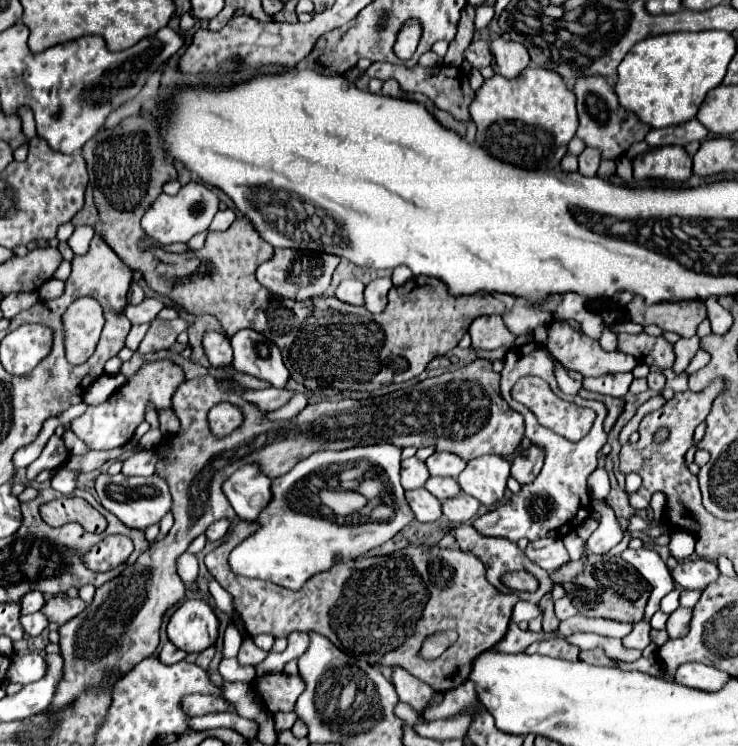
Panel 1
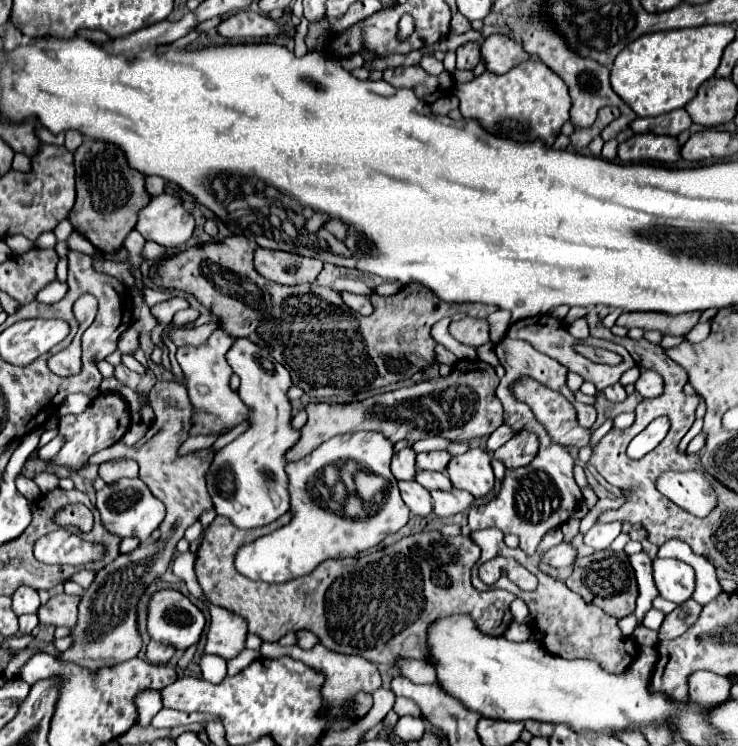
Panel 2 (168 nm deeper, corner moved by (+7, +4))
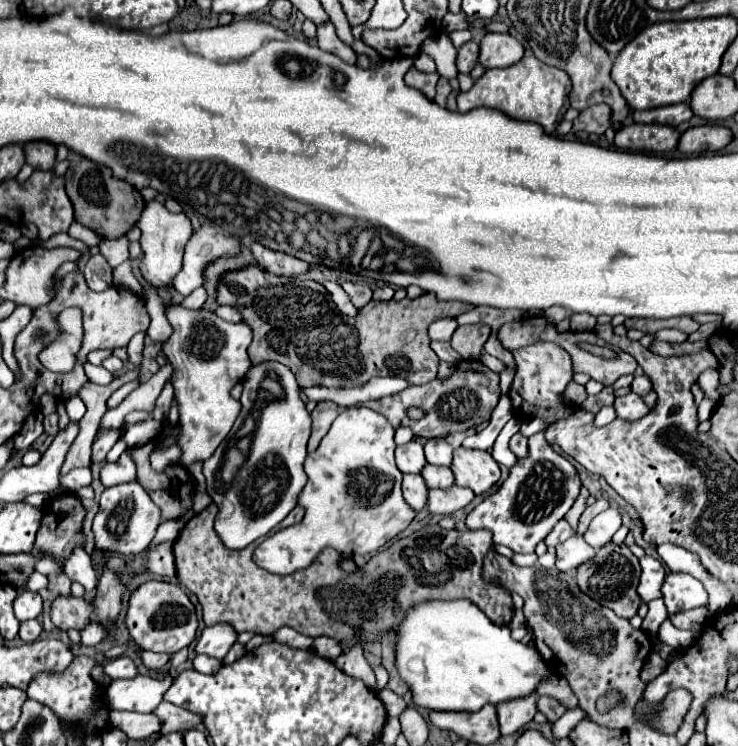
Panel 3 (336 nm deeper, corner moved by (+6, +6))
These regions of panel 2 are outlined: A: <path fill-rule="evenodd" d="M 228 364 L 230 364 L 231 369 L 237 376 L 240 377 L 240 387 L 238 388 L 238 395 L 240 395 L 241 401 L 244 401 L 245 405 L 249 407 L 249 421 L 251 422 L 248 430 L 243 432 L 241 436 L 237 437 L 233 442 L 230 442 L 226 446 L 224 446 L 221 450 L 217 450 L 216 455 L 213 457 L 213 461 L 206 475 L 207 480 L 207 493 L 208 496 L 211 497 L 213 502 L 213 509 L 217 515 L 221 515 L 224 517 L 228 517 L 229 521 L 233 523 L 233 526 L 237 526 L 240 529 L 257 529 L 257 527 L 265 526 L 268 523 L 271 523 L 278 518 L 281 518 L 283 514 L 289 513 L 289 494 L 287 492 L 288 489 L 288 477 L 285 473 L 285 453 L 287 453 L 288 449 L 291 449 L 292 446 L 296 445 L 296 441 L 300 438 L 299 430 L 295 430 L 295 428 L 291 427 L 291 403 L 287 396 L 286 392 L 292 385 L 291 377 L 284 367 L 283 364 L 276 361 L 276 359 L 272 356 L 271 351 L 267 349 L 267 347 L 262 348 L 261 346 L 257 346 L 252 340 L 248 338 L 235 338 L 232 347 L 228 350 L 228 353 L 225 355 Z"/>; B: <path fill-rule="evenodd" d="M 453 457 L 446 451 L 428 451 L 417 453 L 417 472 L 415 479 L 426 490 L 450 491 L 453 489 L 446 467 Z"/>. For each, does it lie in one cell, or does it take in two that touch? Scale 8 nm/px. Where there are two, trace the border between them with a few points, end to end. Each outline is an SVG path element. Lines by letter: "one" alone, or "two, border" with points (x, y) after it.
A: one
B: two, border (417, 469), (431, 470), (444, 472)

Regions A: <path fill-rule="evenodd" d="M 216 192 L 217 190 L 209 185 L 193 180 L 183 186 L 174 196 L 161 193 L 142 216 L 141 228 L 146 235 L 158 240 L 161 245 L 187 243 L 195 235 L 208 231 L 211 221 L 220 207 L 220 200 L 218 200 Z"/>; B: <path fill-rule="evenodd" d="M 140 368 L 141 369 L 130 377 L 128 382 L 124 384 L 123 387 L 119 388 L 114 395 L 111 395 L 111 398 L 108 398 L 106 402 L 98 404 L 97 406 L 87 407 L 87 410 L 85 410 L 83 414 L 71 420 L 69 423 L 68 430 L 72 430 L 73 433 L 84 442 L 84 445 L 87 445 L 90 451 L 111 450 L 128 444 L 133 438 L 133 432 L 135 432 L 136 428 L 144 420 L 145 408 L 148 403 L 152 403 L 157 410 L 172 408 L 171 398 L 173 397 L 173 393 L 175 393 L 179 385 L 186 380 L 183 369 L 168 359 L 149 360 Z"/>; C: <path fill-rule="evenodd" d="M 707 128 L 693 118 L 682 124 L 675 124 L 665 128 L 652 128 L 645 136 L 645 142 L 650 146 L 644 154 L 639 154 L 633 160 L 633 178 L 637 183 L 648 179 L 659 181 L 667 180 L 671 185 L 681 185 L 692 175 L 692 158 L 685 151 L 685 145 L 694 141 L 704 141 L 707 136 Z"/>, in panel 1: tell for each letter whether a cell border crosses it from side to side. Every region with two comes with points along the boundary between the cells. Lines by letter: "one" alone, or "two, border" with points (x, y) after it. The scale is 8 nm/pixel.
A: one
B: one
C: two, border (684, 146), (669, 144), (650, 147)

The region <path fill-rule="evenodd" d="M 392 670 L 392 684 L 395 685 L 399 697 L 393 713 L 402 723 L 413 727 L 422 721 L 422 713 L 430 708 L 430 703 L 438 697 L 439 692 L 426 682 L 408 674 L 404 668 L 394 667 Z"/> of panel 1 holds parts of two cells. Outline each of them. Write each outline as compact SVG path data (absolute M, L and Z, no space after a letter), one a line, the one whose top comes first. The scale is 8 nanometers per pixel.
M394 667L392 670L392 684L395 685L399 701L407 703L419 713L430 708L430 703L438 697L439 692L426 682L408 674L404 668Z
M398 702L393 709L395 717L401 719L402 723L408 724L408 726L413 727L422 721L422 713L415 711L411 706L408 706L405 702Z

